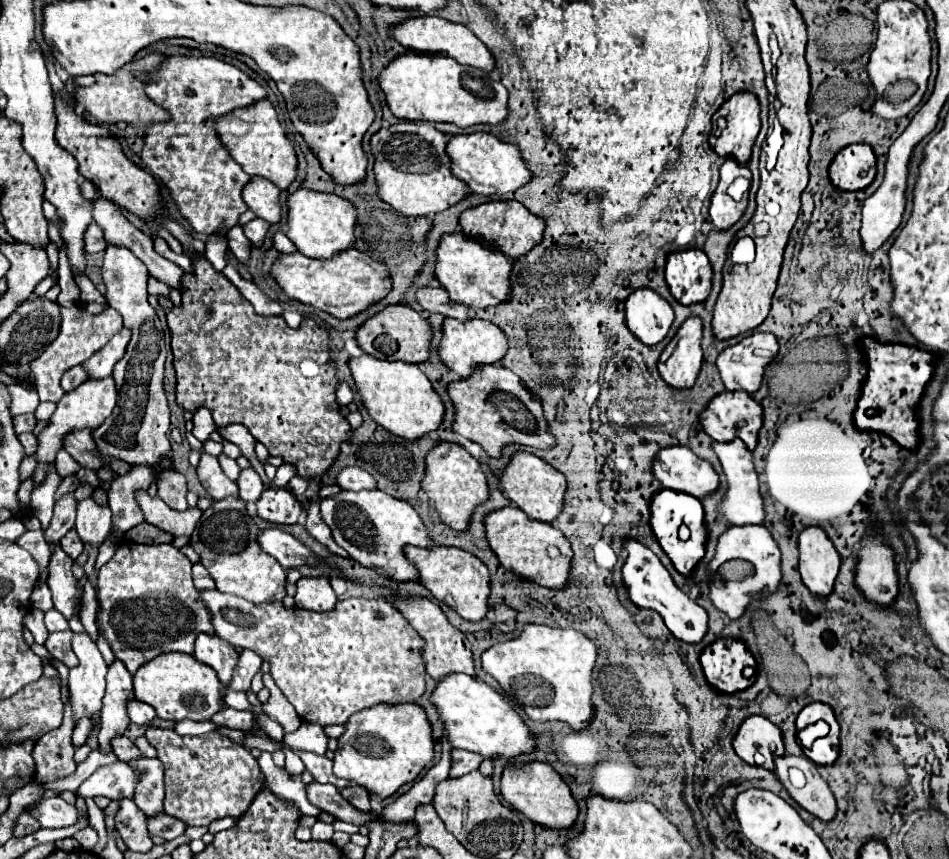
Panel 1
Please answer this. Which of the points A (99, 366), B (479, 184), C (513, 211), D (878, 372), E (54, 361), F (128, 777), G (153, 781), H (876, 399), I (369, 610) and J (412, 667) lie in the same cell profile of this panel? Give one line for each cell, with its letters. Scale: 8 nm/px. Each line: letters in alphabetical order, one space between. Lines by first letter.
A
B
C
D H
E
F
G
I J

